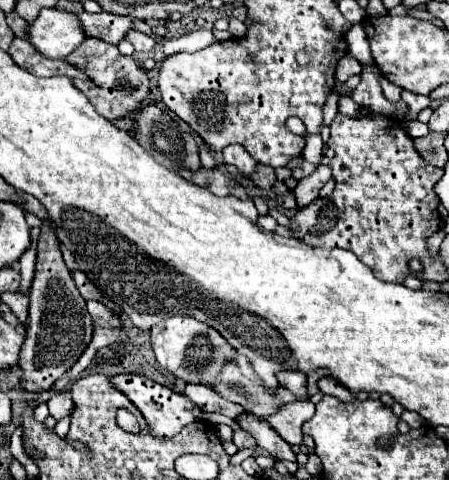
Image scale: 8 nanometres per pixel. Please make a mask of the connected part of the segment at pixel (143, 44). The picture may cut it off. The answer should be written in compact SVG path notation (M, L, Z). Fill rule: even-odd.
M132 29L126 33L124 39L130 41L136 47L136 51L150 51L156 45L156 41L150 35L144 35L144 33L138 33L138 31L132 31Z

